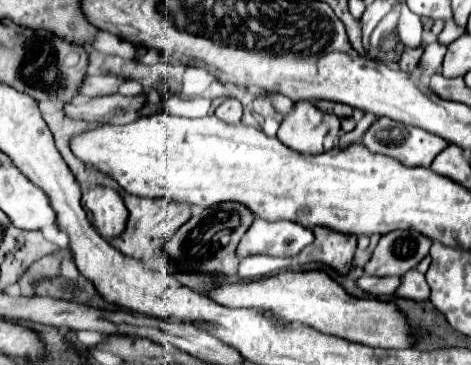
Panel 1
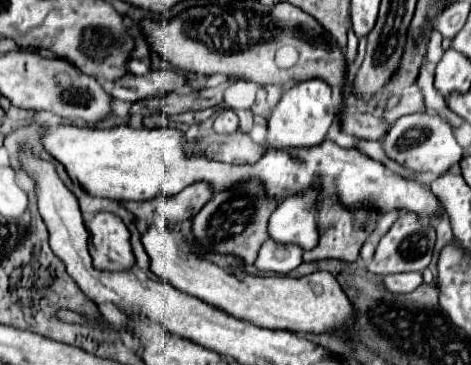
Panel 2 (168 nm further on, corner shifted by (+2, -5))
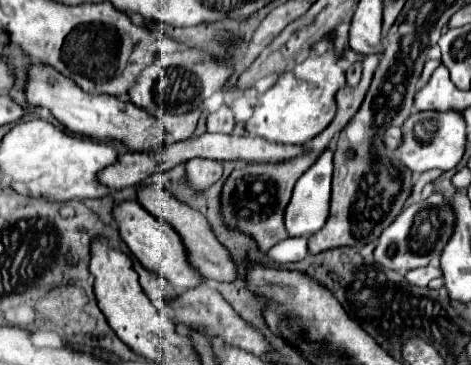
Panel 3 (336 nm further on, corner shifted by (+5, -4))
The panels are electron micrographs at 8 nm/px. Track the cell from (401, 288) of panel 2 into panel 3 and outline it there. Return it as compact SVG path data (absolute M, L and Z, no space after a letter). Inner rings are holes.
M435 266L415 268L415 270L411 270L411 272L405 274L407 282L411 282L411 284L415 284L415 286L427 286L429 280L433 280L433 278L437 278L437 276L441 276L441 270L435 268Z

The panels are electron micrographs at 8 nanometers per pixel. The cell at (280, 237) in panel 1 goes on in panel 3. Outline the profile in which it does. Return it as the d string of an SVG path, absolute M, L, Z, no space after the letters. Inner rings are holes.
M327 148L315 164L297 180L291 202L285 210L285 228L289 236L311 236L319 232L329 216L329 196L331 196L331 172L333 172L333 152Z

